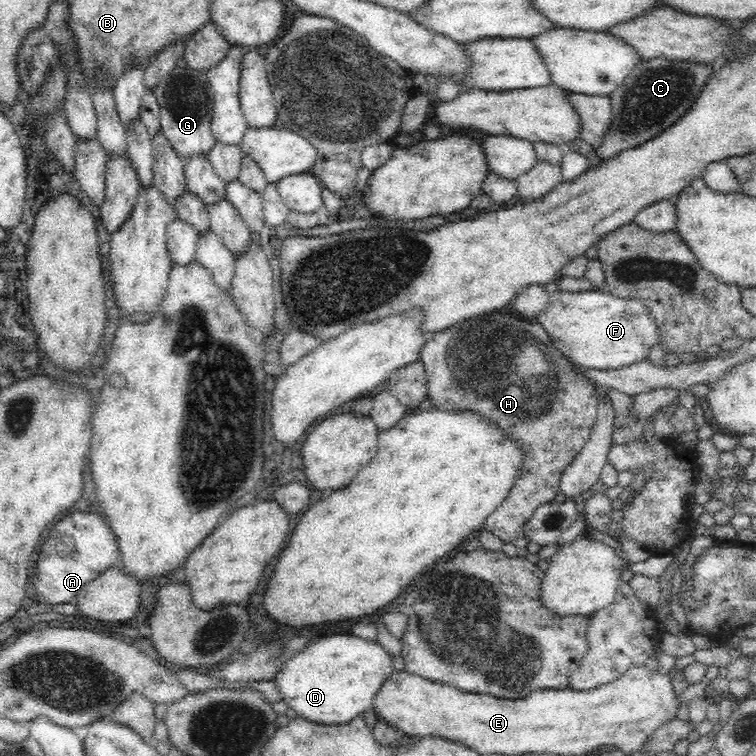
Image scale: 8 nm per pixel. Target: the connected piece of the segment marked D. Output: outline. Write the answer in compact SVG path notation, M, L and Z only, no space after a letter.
M334 634L322 640L310 642L295 656L285 659L279 671L273 676L279 695L288 709L292 708L297 716L320 724L346 724L364 711L372 710L372 701L380 685L388 678L392 670L390 656L376 640L362 639L350 634Z

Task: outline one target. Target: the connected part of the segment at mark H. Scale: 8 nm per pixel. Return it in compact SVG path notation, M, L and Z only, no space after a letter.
M500 312L468 318L448 330L430 334L420 357L419 361L426 369L427 396L431 406L448 412L475 412L504 431L504 435L522 449L523 463L511 491L484 521L482 529L492 531L504 543L512 542L517 548L525 547L528 544L528 537L524 535L526 522L532 518L536 508L554 501L563 470L590 440L592 427L597 419L599 394L594 389L596 384L556 349L546 330L536 320L520 320Z

